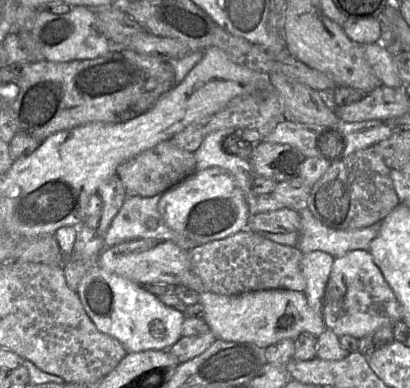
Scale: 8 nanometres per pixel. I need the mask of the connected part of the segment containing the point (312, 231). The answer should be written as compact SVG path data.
M306 208L300 211L299 233L263 234L270 240L298 248L302 253L323 251L334 258L344 256L353 250L369 251L371 242L377 237L381 222L355 230L334 230L324 226Z

